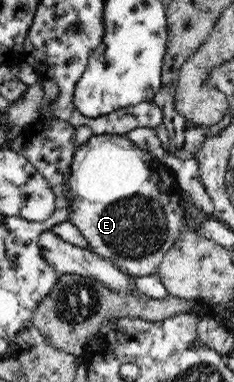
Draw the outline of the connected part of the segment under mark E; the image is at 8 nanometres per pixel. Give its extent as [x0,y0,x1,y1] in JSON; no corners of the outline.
[68,135,182,277]

